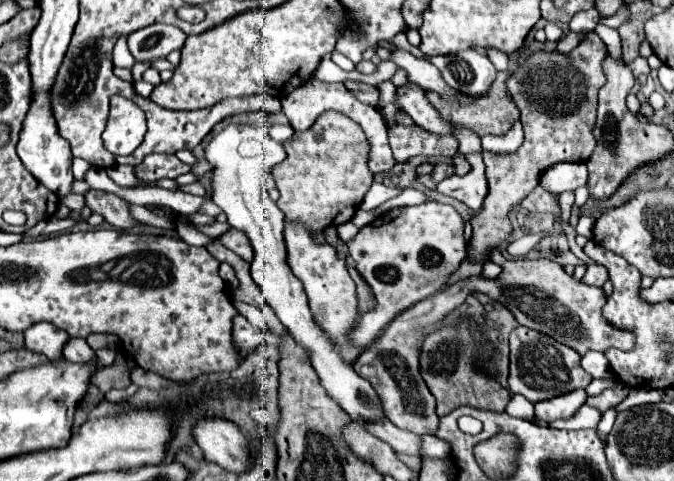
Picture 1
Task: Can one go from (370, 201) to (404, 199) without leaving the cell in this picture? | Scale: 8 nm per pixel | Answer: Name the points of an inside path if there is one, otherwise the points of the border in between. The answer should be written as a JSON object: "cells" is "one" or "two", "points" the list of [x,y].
{"cells":"two","points":[[376,210],[377,207],[380,207],[382,204],[384,204],[384,202],[387,202],[392,198],[396,198],[396,196],[402,194],[403,191]]}

